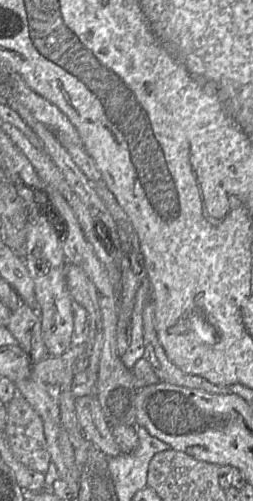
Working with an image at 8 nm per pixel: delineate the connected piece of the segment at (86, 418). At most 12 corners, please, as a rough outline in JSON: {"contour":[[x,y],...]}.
{"contour":[[76,397],[86,438],[108,458],[121,454],[97,397]]}

